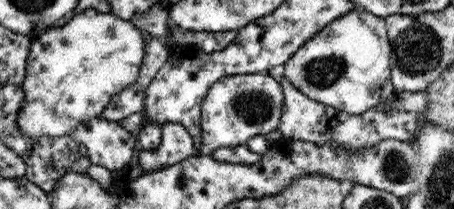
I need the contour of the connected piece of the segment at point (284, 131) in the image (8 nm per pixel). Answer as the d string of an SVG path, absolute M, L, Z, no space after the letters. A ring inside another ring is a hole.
M282 66L270 67L265 72L268 77L279 81L283 92L283 109L281 112L280 124L278 127L282 138L285 140L299 140L314 144L324 144L332 138L334 128L345 117L334 107L317 103L308 97L305 97L292 83L284 76L284 68Z

